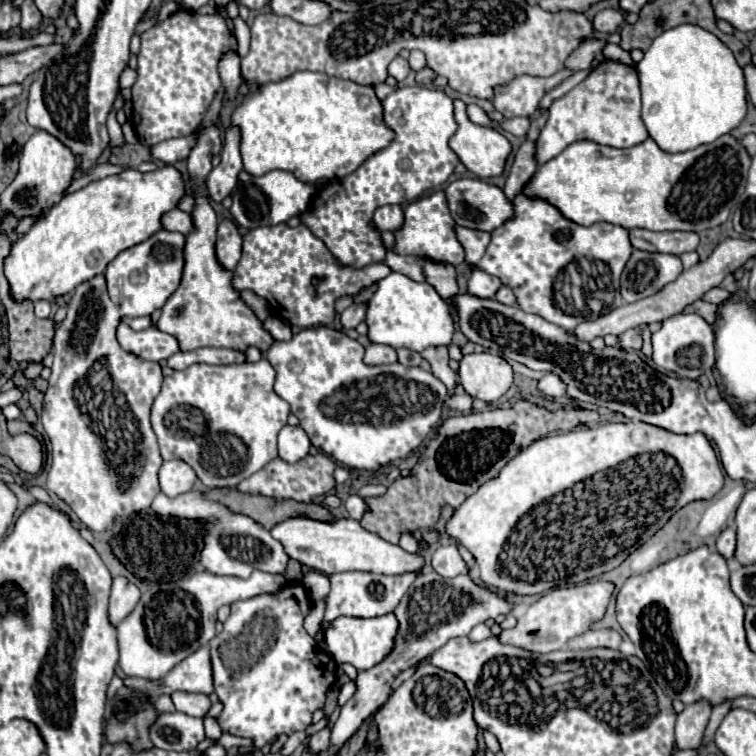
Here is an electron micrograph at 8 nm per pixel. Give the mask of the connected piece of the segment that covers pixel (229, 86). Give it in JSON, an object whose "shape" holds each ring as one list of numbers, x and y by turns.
{"shape":[[228,53,220,59,220,77,226,85,226,93,236,97,236,89,240,85,240,57,238,53]]}

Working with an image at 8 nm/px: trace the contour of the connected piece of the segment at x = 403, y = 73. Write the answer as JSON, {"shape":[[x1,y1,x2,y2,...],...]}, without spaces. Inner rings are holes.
{"shape":[[396,57,396,59,392,59,392,63,388,65,388,73,390,73,398,83,402,83,402,81,408,77,408,73,410,73,410,65,408,65,406,59]]}

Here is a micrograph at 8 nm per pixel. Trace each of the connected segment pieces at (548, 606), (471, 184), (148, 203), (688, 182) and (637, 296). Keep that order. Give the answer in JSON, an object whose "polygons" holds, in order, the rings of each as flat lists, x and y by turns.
{"polygons":[[[600,579,552,589,550,593,542,595,536,603,528,607,528,611,518,619,518,625,514,629,502,631,498,639,502,643,516,645,516,647,522,647,534,653,550,653,556,649,564,649,568,639,584,635,592,623,604,617,612,593,614,593,614,583,600,581]],[[468,177,456,179,456,181,448,183,444,193,446,193,446,201,450,207,452,219,462,227,470,227,470,229,478,229,478,231,492,231,492,229,500,227,500,223,504,223,506,219,512,217,512,203,506,199,502,189,496,185,490,185,482,179,468,179]],[[166,165,162,169,156,169,152,173,140,173,136,169,126,169,120,175,104,177,100,181,92,181,80,191,74,191,66,195,60,203,56,203,46,215,34,221,32,229,18,237,18,241,12,243,10,255,4,259,4,275,10,285,10,297,16,303,22,301,52,301,56,297,64,297,74,291,76,285,92,279,94,275,104,273,106,265,124,249,146,241,150,235,160,231,160,215,174,209,180,197,184,195,184,185,180,173]],[[724,135,714,143,704,147,696,147,692,151,668,155,660,151,660,147,646,139,644,143,630,149,616,149,598,145,594,141,576,141,568,145,560,155,546,161,536,173,526,181,524,195,544,199,554,205,566,219,578,225,594,225,594,223,612,223,624,229,648,229,648,231,706,231,722,225,730,215,730,201,740,181,740,171,746,171,750,165,750,157,746,149,732,137]],[[632,251,630,261,624,267,620,293,626,303,640,301,658,293,666,283,676,281,682,273,682,261,676,255]]]}

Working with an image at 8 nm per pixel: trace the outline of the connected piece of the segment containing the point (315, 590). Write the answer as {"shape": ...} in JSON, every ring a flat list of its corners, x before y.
{"shape":[[308,571,308,573,304,575,302,583,304,583,304,587,306,587,306,591,310,593,310,597,312,597,314,603,318,603,318,601,322,601,322,599,328,597,330,583,328,583,328,577,326,577,326,575,320,575,320,573,316,573,316,571]]}

